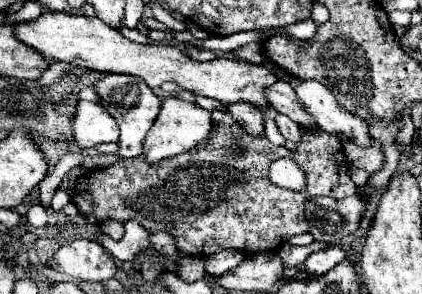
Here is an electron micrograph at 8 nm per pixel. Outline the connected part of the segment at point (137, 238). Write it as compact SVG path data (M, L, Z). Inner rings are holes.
M126 220L124 226L126 226L126 234L124 234L122 240L112 240L112 238L104 236L100 230L94 232L94 238L96 238L110 254L114 254L114 258L118 258L118 260L122 260L122 262L136 258L136 254L140 254L140 252L146 250L146 248L152 248L152 246L148 244L148 230L146 230L140 222L136 222L136 220Z

